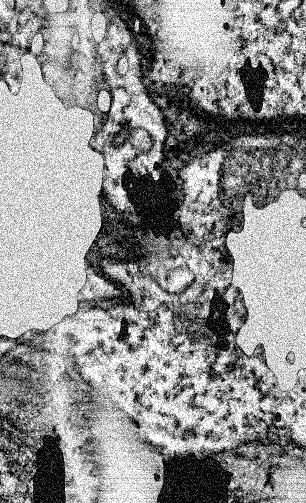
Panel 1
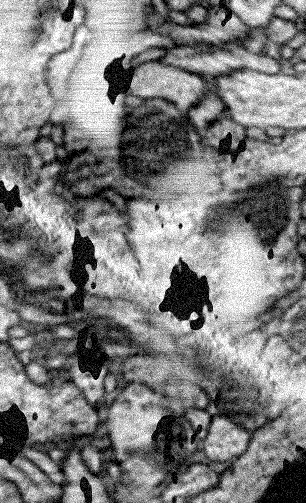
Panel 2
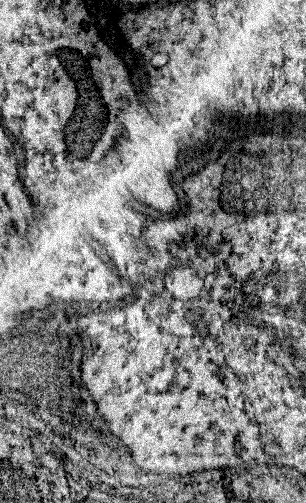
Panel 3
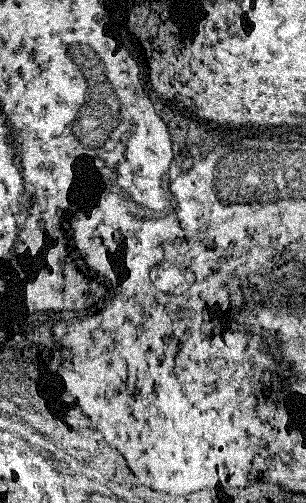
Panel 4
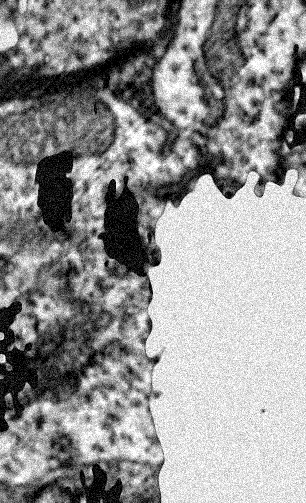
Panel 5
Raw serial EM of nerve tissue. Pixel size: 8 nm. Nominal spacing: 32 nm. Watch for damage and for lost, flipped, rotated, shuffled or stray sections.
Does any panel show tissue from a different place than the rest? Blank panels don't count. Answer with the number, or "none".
2

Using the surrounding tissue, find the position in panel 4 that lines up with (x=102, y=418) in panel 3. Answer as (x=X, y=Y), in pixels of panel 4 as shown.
(x=96, y=423)

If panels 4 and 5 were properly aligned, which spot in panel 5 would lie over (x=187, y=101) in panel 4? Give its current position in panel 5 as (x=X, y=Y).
(x=124, y=45)

